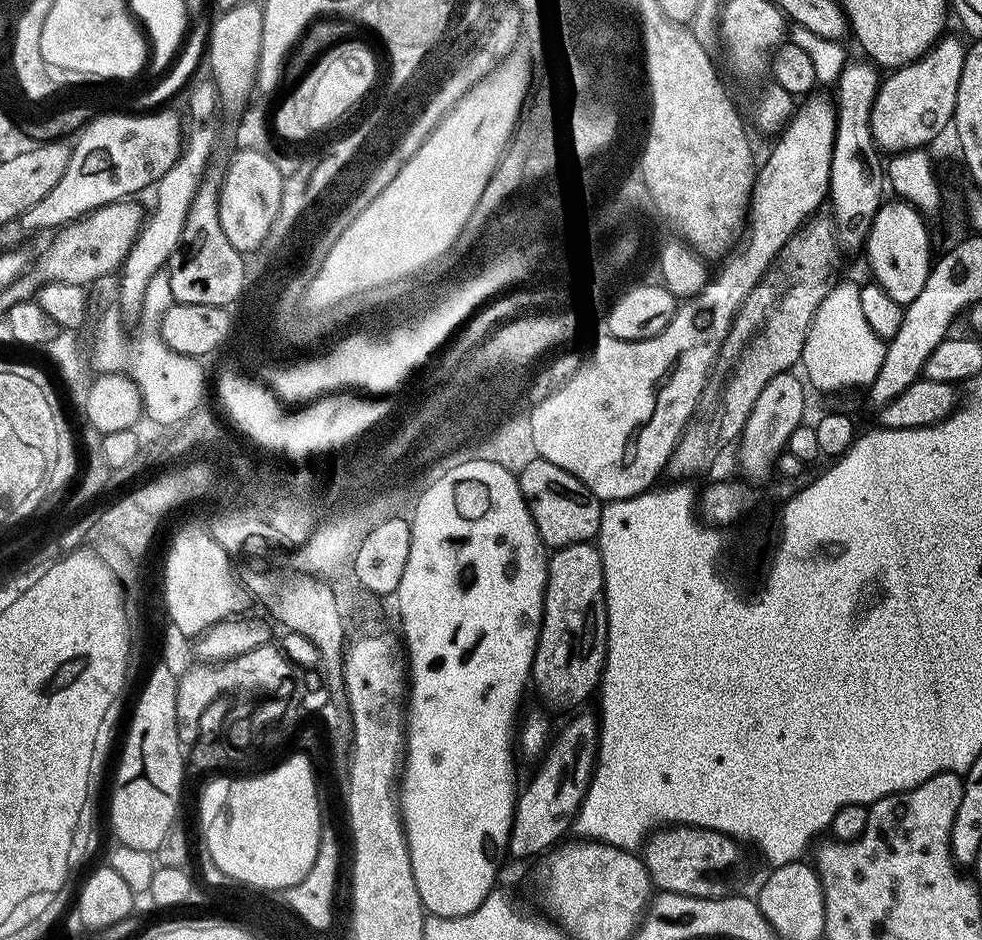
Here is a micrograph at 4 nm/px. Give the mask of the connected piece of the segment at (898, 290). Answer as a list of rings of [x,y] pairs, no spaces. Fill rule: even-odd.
[[[892,198],[881,203],[879,210],[874,214],[872,224],[868,227],[868,238],[864,241],[863,251],[868,252],[868,268],[872,271],[871,279],[894,298],[894,302],[907,305],[918,298],[922,286],[926,286],[928,272],[932,269],[934,255],[932,256],[932,244],[928,241],[928,228],[925,217],[913,204],[907,204],[901,198]]]

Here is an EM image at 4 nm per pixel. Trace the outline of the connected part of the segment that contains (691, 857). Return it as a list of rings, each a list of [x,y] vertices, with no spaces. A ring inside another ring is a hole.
[[[664,826],[642,845],[642,859],[659,891],[698,898],[720,898],[733,891],[732,875],[740,864],[741,845],[732,837],[709,828]]]

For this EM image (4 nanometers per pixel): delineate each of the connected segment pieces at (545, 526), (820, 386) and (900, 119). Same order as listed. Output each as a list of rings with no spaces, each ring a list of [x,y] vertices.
[[[541,458],[530,462],[518,474],[520,489],[528,503],[534,526],[549,549],[565,548],[571,544],[586,544],[600,535],[602,502],[574,474]]]
[[[837,282],[833,284],[830,294],[826,294],[826,298],[822,298],[822,306],[818,306],[818,310],[810,322],[810,330],[806,334],[806,346],[800,355],[800,364],[802,369],[804,368],[803,375],[806,377],[807,383],[811,387],[813,384],[820,392],[844,392],[847,388],[864,390],[875,381],[875,376],[882,370],[885,347],[885,341],[880,340],[878,334],[874,334],[874,330],[870,330],[870,325],[862,314],[860,284]]]
[[[946,34],[926,55],[901,65],[881,81],[871,108],[871,134],[885,153],[927,147],[947,126],[949,129],[955,119],[958,83],[966,52],[965,44]]]

